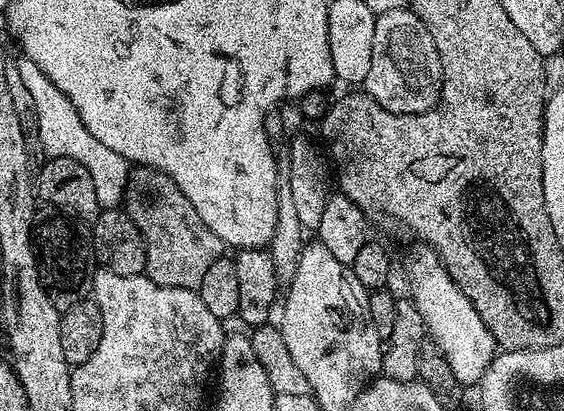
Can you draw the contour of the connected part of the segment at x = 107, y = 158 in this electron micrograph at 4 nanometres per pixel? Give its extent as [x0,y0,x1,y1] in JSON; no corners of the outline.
[19,56,131,208]

